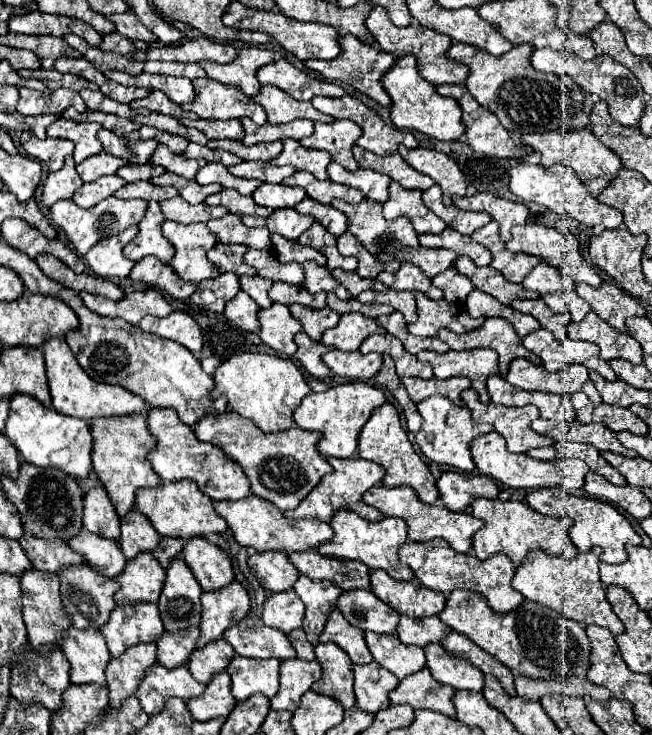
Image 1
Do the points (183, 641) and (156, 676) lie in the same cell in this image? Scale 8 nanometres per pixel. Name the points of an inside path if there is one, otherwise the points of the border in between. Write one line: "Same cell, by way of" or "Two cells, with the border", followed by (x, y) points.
Two cells, with the border (157, 663), (167, 668), (167, 670), (173, 670), (173, 668), (179, 668), (179, 666), (188, 665)

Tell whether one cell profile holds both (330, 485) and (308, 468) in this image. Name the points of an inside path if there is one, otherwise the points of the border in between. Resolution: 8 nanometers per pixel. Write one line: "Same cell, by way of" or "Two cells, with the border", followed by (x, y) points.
Two cells, with the border (283, 512), (298, 508), (299, 504), (302, 504), (302, 501), (309, 495), (309, 492), (323, 479), (323, 476), (334, 472), (334, 468), (327, 459)

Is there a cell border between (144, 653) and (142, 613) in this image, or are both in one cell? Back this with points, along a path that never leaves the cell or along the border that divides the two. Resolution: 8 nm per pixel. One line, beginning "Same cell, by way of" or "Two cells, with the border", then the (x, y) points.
Two cells, with the border (112, 658), (119, 659), (127, 651), (127, 648), (130, 648), (131, 646), (136, 646), (142, 643), (156, 643)

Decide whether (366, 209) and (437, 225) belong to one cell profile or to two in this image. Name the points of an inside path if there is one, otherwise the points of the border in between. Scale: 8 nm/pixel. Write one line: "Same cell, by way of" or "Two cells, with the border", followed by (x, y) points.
Two cells, with the border (382, 203), (382, 213), (387, 220), (394, 220), (395, 218), (406, 216), (409, 220), (411, 220), (413, 228), (415, 229), (415, 232), (418, 235)

